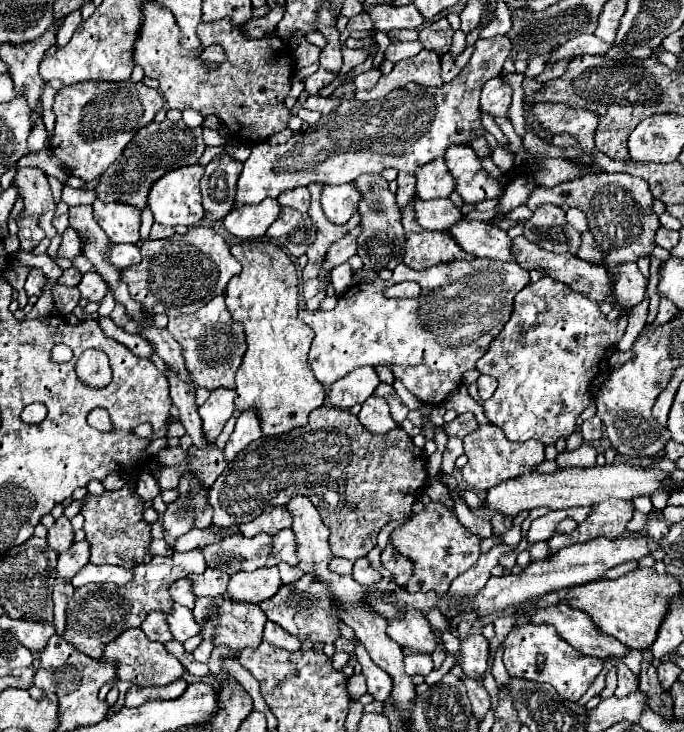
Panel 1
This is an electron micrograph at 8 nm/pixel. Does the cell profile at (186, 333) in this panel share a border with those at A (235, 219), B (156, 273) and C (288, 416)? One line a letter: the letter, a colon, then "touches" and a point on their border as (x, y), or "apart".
A: apart
B: touches (198, 308)
C: touches (244, 336)

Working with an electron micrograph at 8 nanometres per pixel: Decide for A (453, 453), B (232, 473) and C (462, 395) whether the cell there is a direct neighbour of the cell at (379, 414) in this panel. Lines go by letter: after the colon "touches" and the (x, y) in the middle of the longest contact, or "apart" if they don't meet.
A: apart
B: touches (373, 432)
C: apart

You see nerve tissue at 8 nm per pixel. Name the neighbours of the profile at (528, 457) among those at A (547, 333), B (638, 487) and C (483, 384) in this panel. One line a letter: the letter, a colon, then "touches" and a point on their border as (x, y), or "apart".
A: touches (516, 440)
B: touches (508, 479)
C: apart

